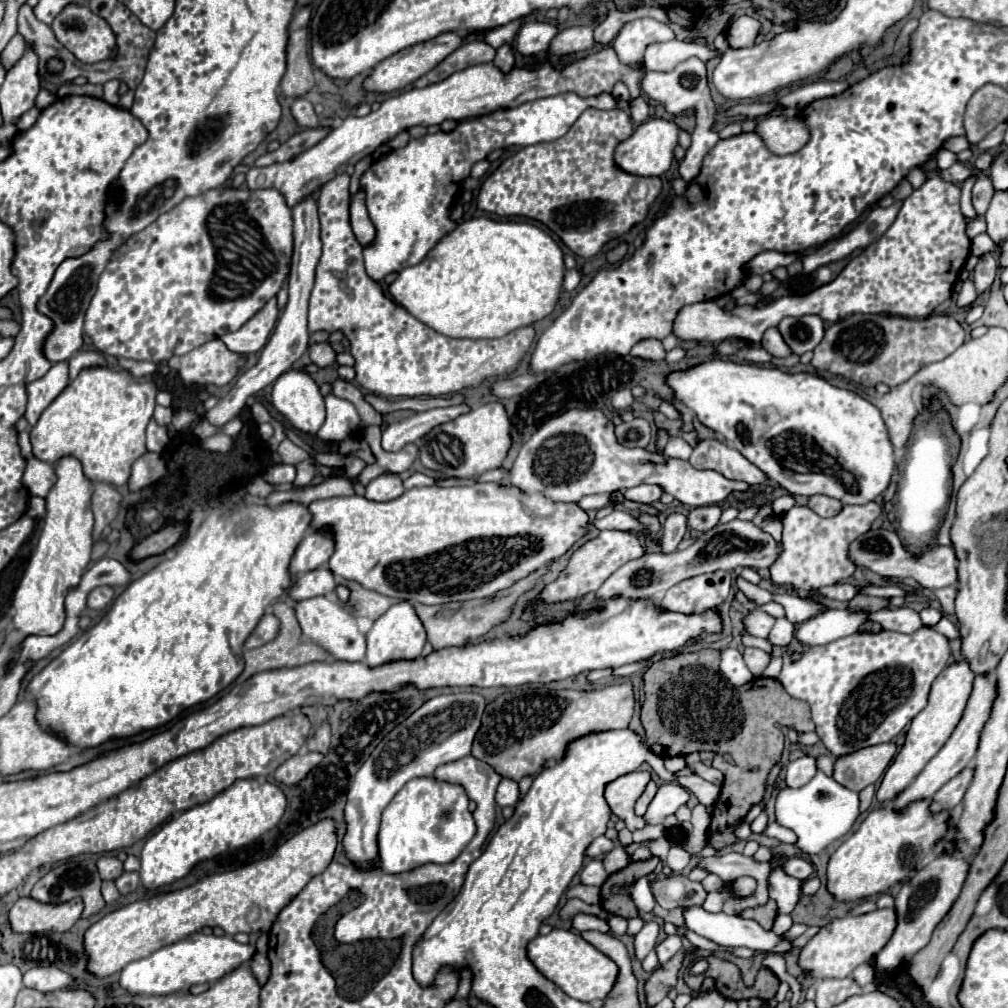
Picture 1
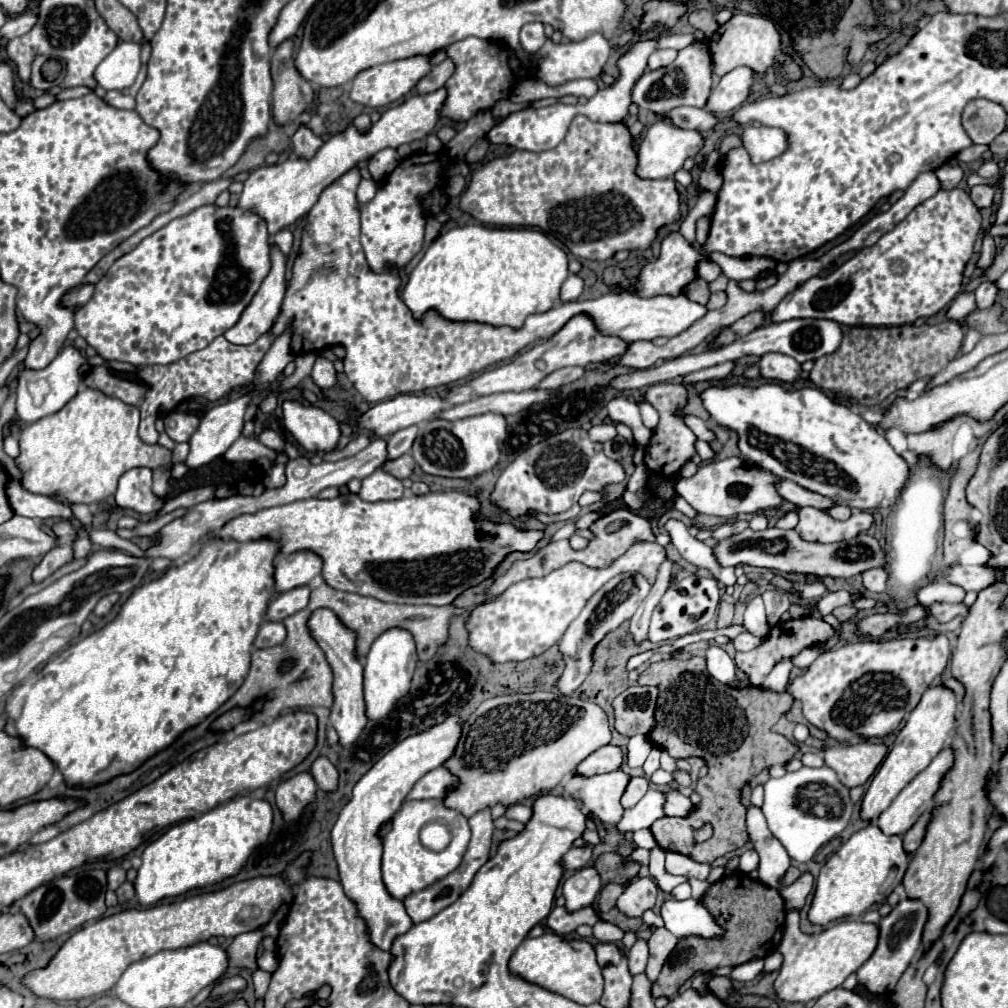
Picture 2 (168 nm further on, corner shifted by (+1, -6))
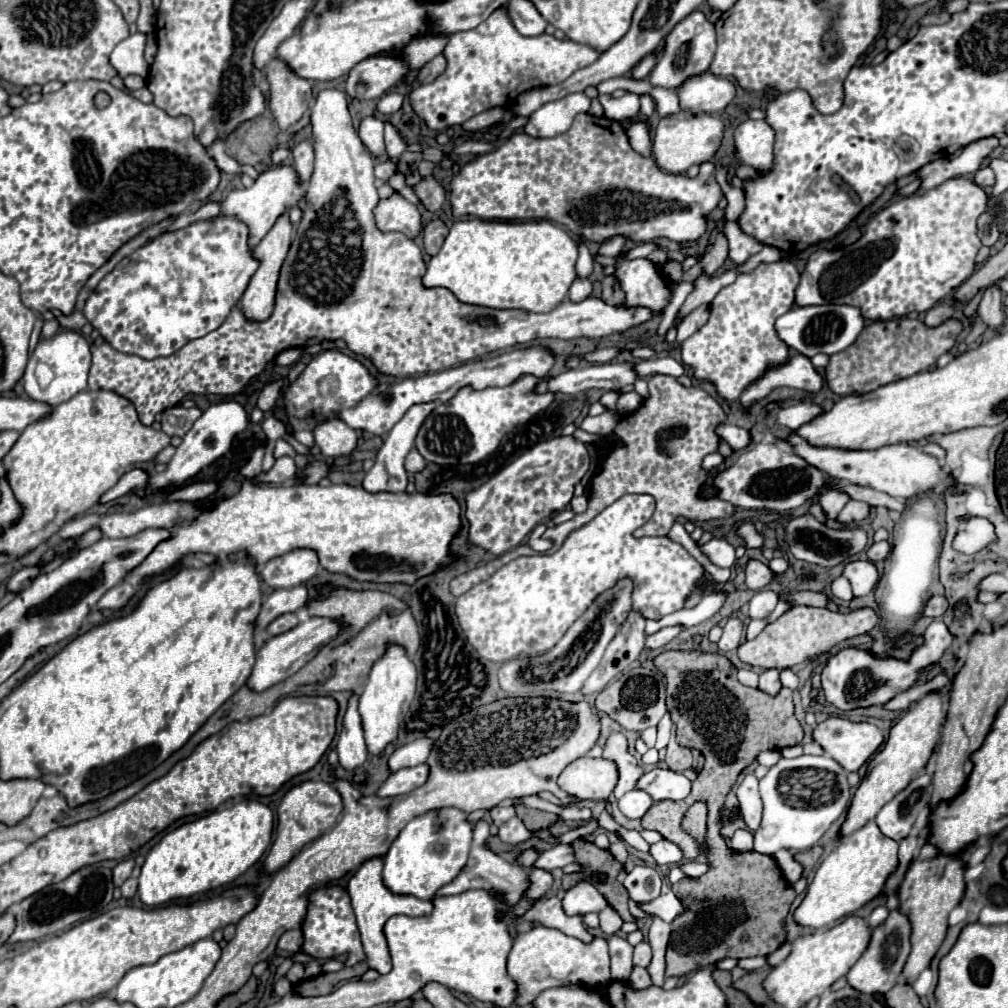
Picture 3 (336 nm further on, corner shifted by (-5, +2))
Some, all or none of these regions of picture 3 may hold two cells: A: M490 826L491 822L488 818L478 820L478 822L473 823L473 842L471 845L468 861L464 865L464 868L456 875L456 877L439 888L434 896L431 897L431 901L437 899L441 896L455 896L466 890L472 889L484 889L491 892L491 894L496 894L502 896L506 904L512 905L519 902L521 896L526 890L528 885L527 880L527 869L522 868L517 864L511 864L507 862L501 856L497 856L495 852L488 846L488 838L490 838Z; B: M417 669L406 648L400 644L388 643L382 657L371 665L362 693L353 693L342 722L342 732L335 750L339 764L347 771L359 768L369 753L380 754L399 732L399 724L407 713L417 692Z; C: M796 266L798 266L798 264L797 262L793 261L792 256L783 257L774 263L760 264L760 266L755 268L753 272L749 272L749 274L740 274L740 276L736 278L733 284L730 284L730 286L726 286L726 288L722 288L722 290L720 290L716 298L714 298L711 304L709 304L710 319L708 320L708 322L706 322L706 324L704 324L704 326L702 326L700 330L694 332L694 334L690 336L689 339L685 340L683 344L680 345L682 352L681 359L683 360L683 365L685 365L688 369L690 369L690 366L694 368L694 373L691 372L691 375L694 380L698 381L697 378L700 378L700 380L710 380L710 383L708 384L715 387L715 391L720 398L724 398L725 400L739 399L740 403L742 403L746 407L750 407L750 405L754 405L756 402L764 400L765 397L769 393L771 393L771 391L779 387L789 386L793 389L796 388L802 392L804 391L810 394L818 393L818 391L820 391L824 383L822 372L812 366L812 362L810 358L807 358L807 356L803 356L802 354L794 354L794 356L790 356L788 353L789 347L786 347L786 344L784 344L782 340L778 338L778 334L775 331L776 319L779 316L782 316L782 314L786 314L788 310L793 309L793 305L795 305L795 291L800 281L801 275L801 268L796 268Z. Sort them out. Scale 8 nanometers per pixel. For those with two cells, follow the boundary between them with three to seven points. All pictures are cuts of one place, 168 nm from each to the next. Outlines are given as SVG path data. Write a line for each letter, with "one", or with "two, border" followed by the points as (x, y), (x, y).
A: one
B: two, border (359, 693), (357, 709), (361, 717), (361, 726), (368, 753)
C: two, border (789, 356), (780, 363), (771, 364), (741, 392), (739, 398)

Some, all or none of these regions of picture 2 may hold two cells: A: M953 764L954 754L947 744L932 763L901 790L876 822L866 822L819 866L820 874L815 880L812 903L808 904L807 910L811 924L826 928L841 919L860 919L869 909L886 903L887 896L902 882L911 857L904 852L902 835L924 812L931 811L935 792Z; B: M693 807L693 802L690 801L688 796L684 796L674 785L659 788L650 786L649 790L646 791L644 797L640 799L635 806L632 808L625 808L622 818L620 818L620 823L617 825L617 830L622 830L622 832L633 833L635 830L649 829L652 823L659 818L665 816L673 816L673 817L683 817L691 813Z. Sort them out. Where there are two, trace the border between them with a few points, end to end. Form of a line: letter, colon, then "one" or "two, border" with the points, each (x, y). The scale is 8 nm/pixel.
A: two, border (876, 822), (876, 825), (884, 833), (901, 837)
B: two, border (661, 788), (660, 791), (664, 797), (662, 804), (664, 814)

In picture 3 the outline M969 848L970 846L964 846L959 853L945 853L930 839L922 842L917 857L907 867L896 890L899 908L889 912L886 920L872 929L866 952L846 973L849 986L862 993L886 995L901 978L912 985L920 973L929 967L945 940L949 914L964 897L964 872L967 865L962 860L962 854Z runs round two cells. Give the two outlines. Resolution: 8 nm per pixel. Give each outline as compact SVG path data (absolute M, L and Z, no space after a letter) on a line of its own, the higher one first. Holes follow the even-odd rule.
M924 840L922 842L919 853L914 861L907 867L905 875L903 875L896 895L899 899L899 910L906 913L910 923L913 924L913 935L911 935L912 949L906 960L905 968L903 968L902 978L911 985L918 979L920 973L930 965L930 961L934 958L936 952L941 947L943 940L948 930L949 914L953 908L956 908L961 903L966 890L966 882L964 882L964 872L967 865L962 860L964 854L970 846L964 846L959 853L945 853L943 849L937 847L936 842L932 840Z
M899 908L889 912L886 920L872 929L870 945L866 952L863 952L858 962L846 973L848 985L862 993L886 995L902 978L903 968L912 949L911 935L913 935L913 924L910 923L907 914Z

